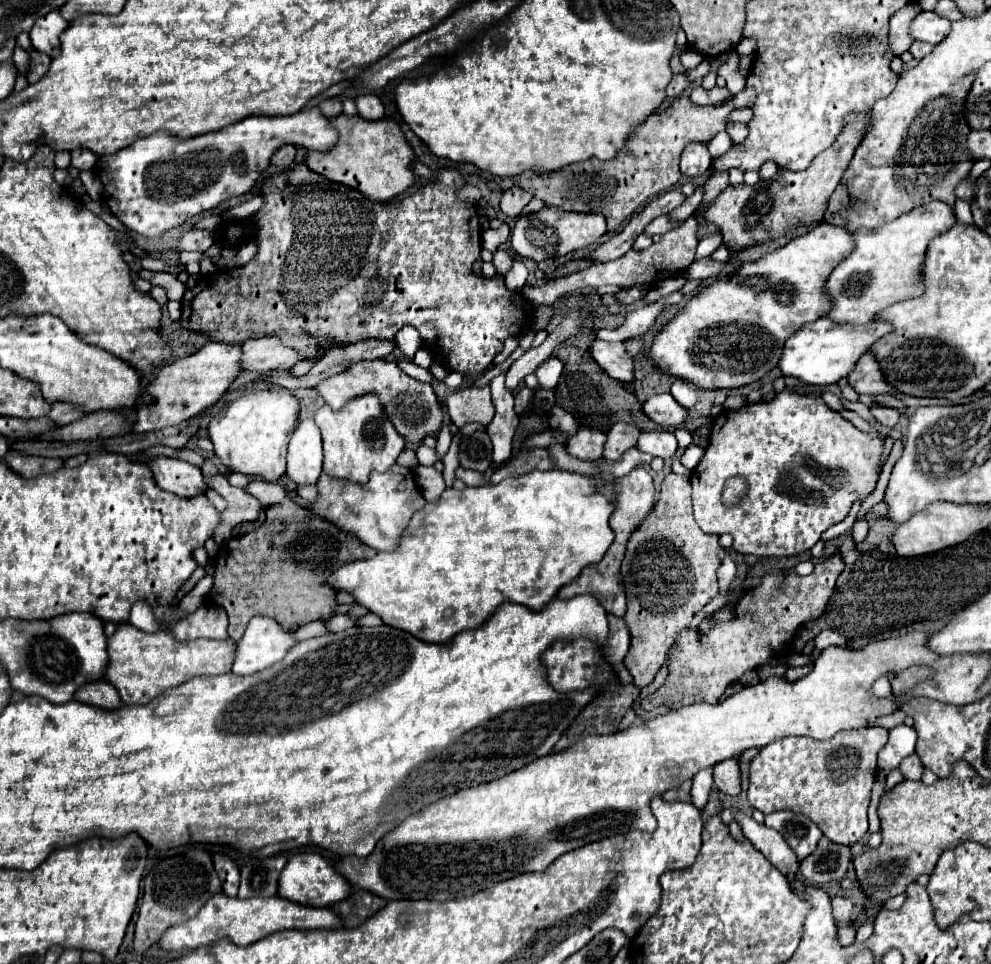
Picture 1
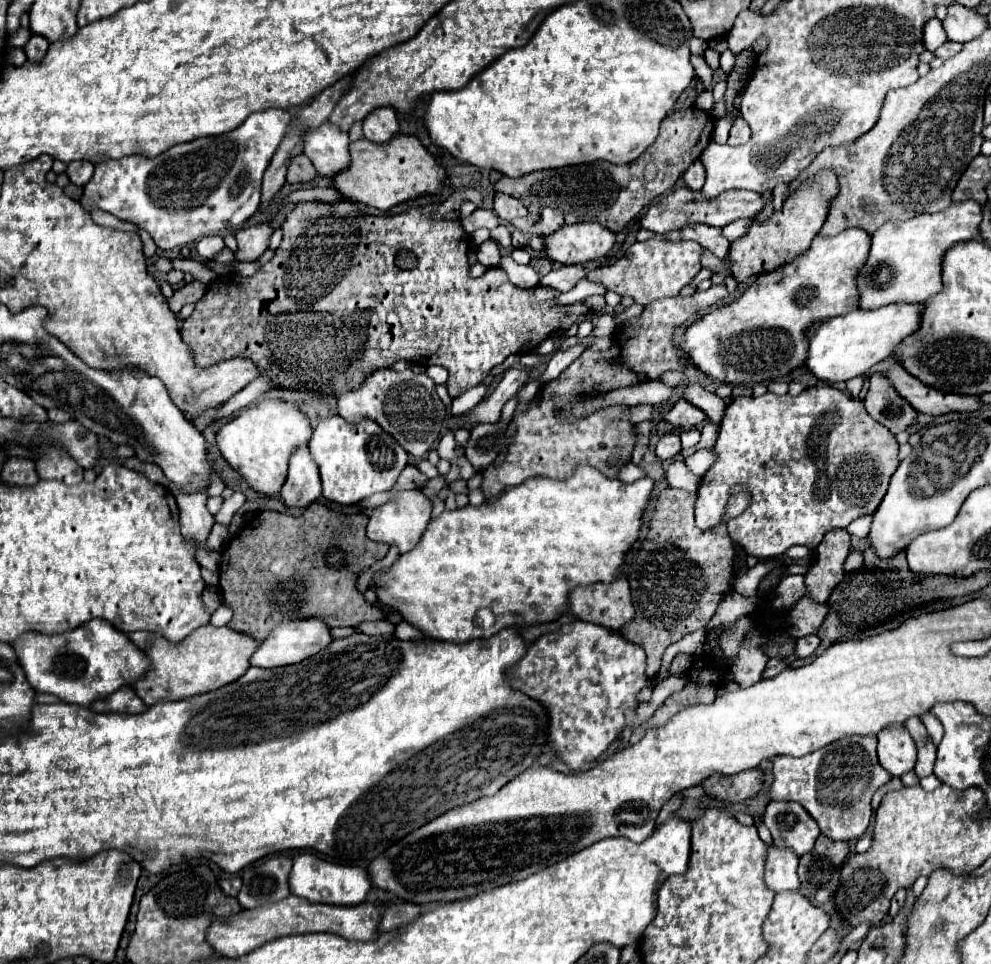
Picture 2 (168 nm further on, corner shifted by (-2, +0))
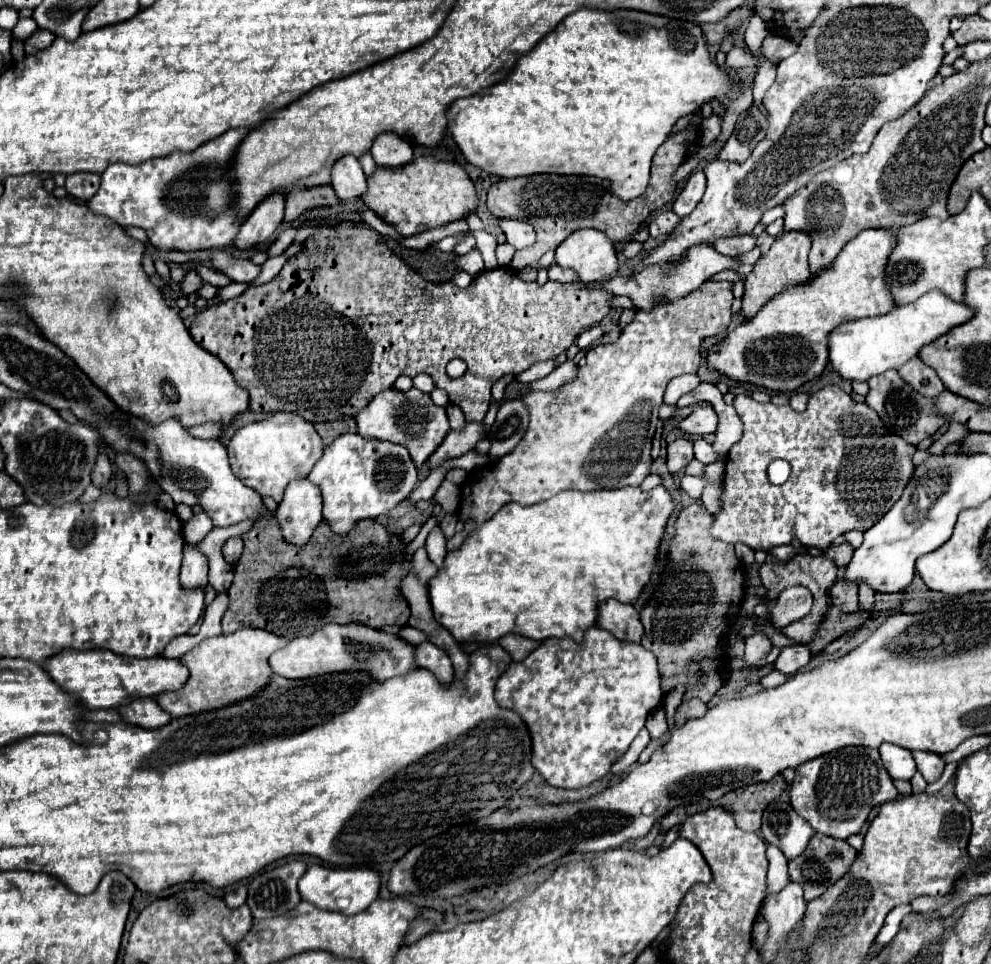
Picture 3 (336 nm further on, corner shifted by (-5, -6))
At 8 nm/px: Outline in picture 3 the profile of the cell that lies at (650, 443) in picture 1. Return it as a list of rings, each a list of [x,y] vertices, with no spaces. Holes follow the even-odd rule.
[[[674,440],[668,444],[668,470],[670,474],[680,472],[694,458],[690,440]]]

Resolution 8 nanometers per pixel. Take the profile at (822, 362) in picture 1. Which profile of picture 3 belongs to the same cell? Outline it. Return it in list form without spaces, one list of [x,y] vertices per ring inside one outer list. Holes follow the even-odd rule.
[[[932,290],[916,302],[898,306],[878,318],[860,318],[838,326],[830,334],[830,362],[842,378],[864,382],[870,376],[882,374],[890,368],[898,370],[910,358],[914,358],[922,346],[934,342],[954,326],[968,322],[972,316],[974,310],[966,302],[954,302],[940,290]]]

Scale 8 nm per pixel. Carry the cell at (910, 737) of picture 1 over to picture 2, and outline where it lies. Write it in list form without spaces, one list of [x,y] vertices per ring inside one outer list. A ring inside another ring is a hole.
[[[887,726],[877,734],[879,762],[891,776],[901,776],[915,766],[917,746],[905,726]]]

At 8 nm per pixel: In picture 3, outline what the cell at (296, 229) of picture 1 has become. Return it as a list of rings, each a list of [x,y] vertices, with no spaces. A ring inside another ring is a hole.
[[[348,226],[342,230],[340,228],[328,228],[328,230],[320,230],[318,234],[314,234],[310,240],[306,240],[304,250],[300,254],[292,256],[284,264],[280,274],[274,280],[270,280],[268,284],[248,288],[238,298],[226,300],[222,304],[208,306],[206,310],[198,312],[196,318],[192,320],[192,338],[202,348],[206,348],[210,354],[218,356],[234,374],[236,384],[250,392],[250,410],[252,412],[290,412],[290,414],[296,414],[308,422],[324,422],[324,424],[334,422],[338,418],[346,418],[346,416],[354,418],[362,408],[368,406],[368,402],[378,392],[392,388],[398,376],[414,378],[414,376],[424,372],[424,374],[432,376],[436,388],[442,388],[448,392],[450,404],[458,406],[464,412],[466,422],[482,422],[486,412],[488,412],[488,406],[490,406],[490,388],[496,380],[500,380],[506,374],[518,376],[524,370],[528,370],[530,366],[544,362],[544,360],[552,360],[558,354],[566,352],[586,328],[592,328],[610,312],[610,300],[612,300],[610,292],[606,292],[602,288],[586,288],[582,284],[574,284],[574,282],[572,284],[558,284],[558,282],[548,280],[544,286],[540,286],[536,282],[524,282],[510,268],[484,270],[482,274],[478,274],[472,280],[472,284],[468,288],[458,288],[450,282],[427,282],[421,278],[418,272],[414,272],[410,266],[406,265],[402,258],[398,258],[388,246],[380,244],[376,230],[366,228],[366,226]],[[454,358],[462,358],[468,364],[466,374],[458,380],[446,378],[446,364]]]

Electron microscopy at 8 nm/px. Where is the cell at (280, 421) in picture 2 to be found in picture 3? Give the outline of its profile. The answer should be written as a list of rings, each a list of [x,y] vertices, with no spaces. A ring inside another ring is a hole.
[[[278,412],[260,422],[252,422],[240,428],[230,438],[226,450],[234,474],[246,486],[254,488],[262,496],[272,496],[276,502],[282,502],[282,494],[288,482],[308,476],[312,466],[322,458],[324,442],[310,422],[294,414]]]

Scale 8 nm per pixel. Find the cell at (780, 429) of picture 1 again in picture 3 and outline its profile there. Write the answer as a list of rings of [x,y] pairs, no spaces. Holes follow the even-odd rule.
[[[826,386],[818,392],[814,392],[808,400],[808,408],[804,412],[794,412],[790,406],[774,406],[774,404],[760,404],[756,400],[752,400],[750,396],[736,396],[734,398],[734,408],[738,412],[738,416],[742,418],[744,422],[744,436],[738,444],[734,444],[728,452],[728,462],[726,462],[726,476],[724,476],[724,496],[722,496],[722,510],[718,514],[714,514],[714,524],[712,524],[712,536],[722,540],[722,542],[730,542],[730,544],[736,544],[736,542],[744,542],[748,544],[752,550],[756,548],[762,548],[764,552],[768,552],[772,546],[782,546],[782,544],[794,544],[798,542],[800,546],[804,548],[810,548],[810,546],[816,546],[816,548],[826,548],[832,540],[836,540],[838,536],[850,532],[850,530],[860,530],[860,532],[866,532],[868,528],[872,528],[880,518],[884,518],[888,514],[888,510],[900,500],[908,480],[912,478],[914,474],[914,464],[912,464],[912,456],[916,452],[916,446],[908,444],[906,440],[902,440],[900,436],[892,434],[886,430],[884,422],[880,426],[880,418],[878,414],[868,406],[868,404],[858,404],[854,402],[840,386]],[[772,460],[786,460],[790,466],[792,466],[792,472],[790,472],[790,478],[782,484],[782,486],[774,486],[770,484],[768,480],[768,464]]]

